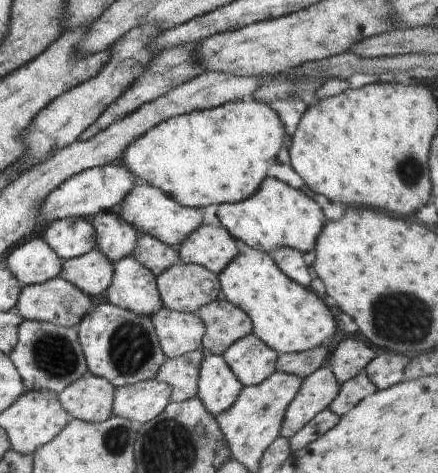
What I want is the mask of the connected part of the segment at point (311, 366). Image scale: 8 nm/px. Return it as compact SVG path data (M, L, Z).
M326 343L304 351L304 353L280 353L275 362L275 371L288 373L288 375L298 375L303 380L324 363L326 355L329 355Z

